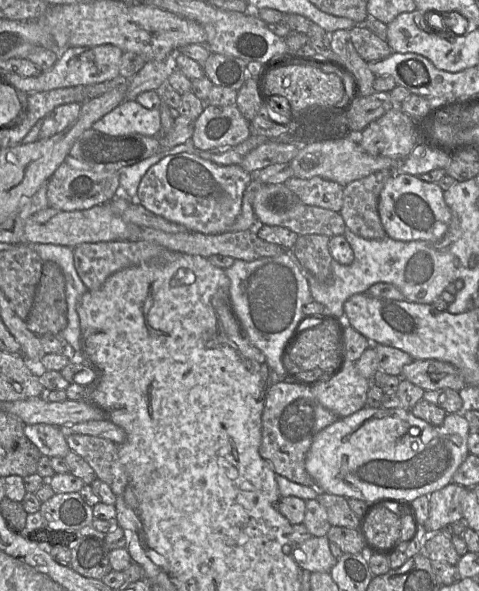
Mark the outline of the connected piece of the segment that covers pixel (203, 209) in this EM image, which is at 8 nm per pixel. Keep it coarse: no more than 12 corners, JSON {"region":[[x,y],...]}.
{"region":[[196,154],[149,168],[136,200],[202,234],[229,232],[252,175]]}

